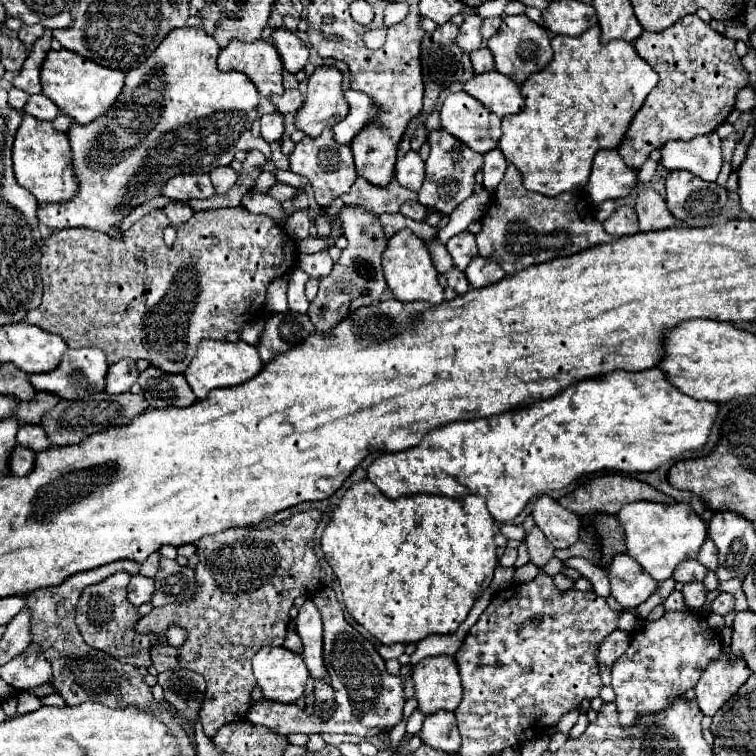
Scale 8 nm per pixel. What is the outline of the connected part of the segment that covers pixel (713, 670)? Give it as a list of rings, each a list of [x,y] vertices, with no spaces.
[[[722,650],[714,662],[706,666],[698,684],[696,684],[696,700],[700,710],[706,716],[714,716],[718,708],[738,692],[738,688],[750,678],[750,668],[742,656],[732,656]]]

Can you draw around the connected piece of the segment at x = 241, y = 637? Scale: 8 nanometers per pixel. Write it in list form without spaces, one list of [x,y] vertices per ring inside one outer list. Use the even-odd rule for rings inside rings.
[[[318,510],[298,512],[270,528],[234,528],[224,530],[214,536],[206,536],[198,542],[198,566],[196,572],[196,590],[190,600],[184,600],[180,604],[160,606],[154,608],[148,616],[142,616],[138,622],[138,632],[154,632],[162,634],[168,626],[184,626],[188,632],[188,640],[184,646],[174,648],[166,644],[158,644],[152,648],[152,662],[158,672],[166,670],[178,670],[188,668],[204,676],[206,680],[206,692],[204,702],[200,708],[200,722],[204,726],[204,734],[212,738],[222,726],[230,722],[246,720],[246,714],[252,706],[250,692],[256,684],[250,660],[262,646],[282,646],[288,622],[290,622],[290,608],[294,598],[298,596],[311,596],[324,586],[324,572],[314,556],[314,532],[320,522]]]

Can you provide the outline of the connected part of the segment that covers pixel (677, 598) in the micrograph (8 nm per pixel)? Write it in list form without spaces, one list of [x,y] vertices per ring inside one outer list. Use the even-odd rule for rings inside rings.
[[[674,590],[674,592],[666,598],[664,608],[666,608],[666,610],[688,610],[686,604],[684,604],[684,600],[682,600],[682,594],[680,594],[678,590]]]

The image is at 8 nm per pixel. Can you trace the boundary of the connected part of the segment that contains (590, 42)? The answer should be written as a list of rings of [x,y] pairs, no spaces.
[[[590,26],[580,36],[554,36],[552,50],[552,62],[542,72],[532,74],[520,86],[524,108],[520,114],[502,118],[502,136],[498,140],[504,158],[522,172],[526,190],[544,196],[558,196],[568,190],[582,190],[588,182],[594,154],[602,148],[618,148],[630,120],[658,84],[658,74],[648,62],[638,56],[630,42],[610,40],[608,44],[602,44],[598,26]]]

